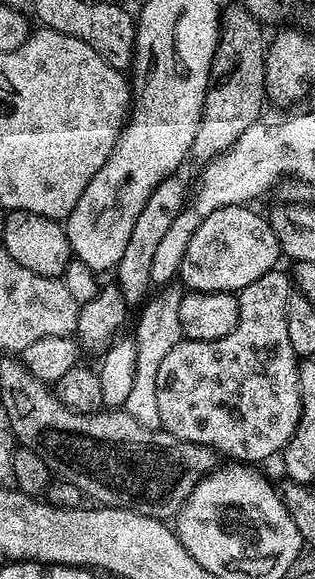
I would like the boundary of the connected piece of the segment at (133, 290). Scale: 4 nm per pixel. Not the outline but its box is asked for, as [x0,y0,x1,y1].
[114,175,189,306]

